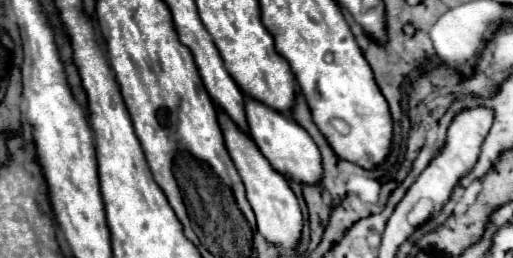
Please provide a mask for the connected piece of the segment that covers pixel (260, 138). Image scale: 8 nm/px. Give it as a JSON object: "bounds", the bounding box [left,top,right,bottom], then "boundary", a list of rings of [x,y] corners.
{"bounds":[246,100,322,186],"boundary":[[[246,100],[246,118],[250,126],[250,138],[256,142],[258,150],[264,154],[264,158],[270,162],[270,166],[280,172],[282,176],[296,178],[300,184],[316,186],[322,180],[322,156],[314,140],[308,136],[308,132],[296,124],[290,116],[278,114],[272,108],[256,102],[256,100]]]}

